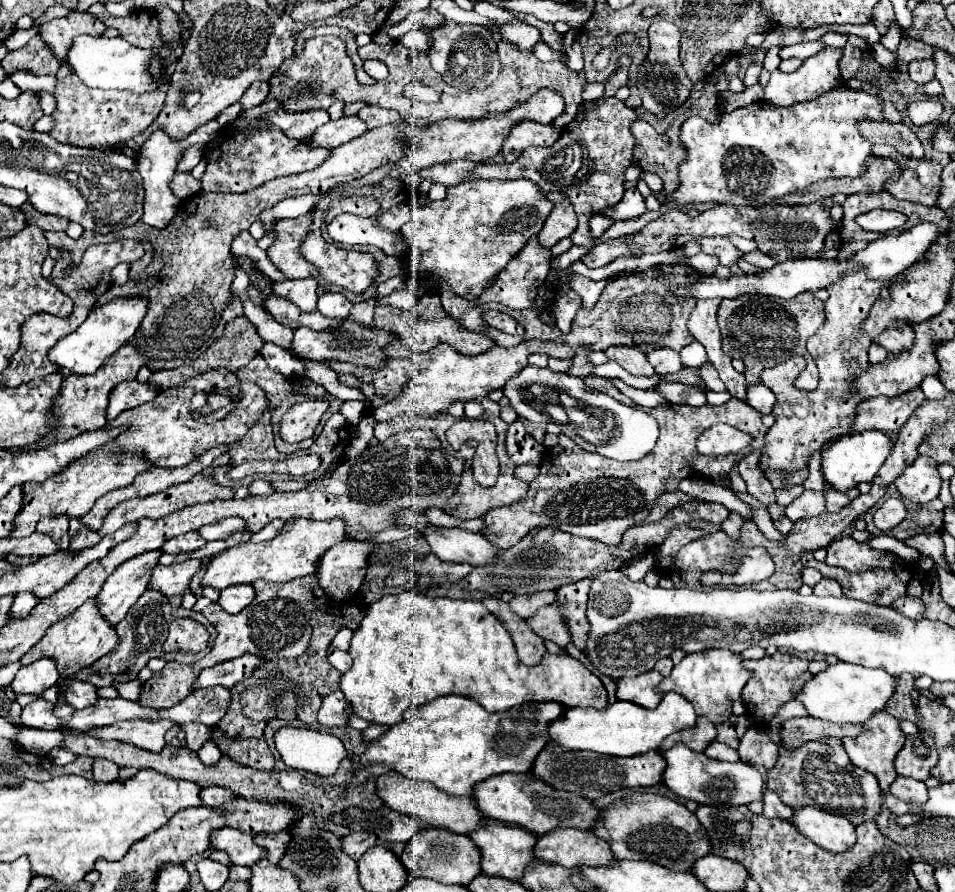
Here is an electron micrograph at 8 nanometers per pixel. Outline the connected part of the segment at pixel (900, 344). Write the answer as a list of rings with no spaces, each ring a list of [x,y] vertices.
[[[897,322],[883,330],[877,338],[877,344],[881,344],[887,352],[901,352],[905,348],[911,348],[913,344],[913,328],[907,326],[905,322]]]

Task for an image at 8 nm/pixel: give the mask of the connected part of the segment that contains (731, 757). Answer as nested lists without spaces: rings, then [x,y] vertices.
[[[711,742],[711,744],[705,748],[703,754],[709,756],[709,758],[713,758],[713,760],[729,760],[729,762],[737,762],[737,760],[739,760],[737,750],[729,748],[727,744],[721,744],[721,742]]]

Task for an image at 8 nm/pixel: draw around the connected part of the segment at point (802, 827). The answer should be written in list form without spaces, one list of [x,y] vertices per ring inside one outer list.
[[[807,806],[795,810],[791,822],[799,828],[799,832],[803,832],[803,836],[831,854],[847,852],[855,844],[855,826],[851,826],[843,816]]]

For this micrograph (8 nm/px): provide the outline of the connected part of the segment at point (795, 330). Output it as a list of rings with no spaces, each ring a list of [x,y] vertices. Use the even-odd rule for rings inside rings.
[[[803,292],[791,300],[767,300],[767,296],[745,296],[739,300],[725,300],[717,310],[717,324],[721,336],[729,336],[731,358],[745,362],[747,384],[759,384],[759,372],[771,368],[789,356],[803,356],[811,364],[805,342],[825,322],[823,302],[811,292]]]

